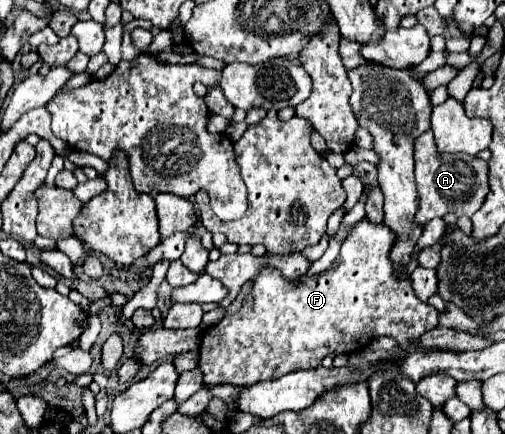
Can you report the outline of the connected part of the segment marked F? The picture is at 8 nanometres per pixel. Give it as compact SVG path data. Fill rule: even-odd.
M368 217L360 219L346 235L346 239L342 241L342 249L340 249L340 257L332 263L332 267L312 279L304 279L304 283L300 285L292 285L288 283L286 279L282 279L282 275L278 275L278 271L262 271L262 275L258 275L258 279L254 281L254 289L250 291L250 295L244 299L242 303L242 309L236 313L236 315L230 315L230 317L224 317L220 323L216 323L214 327L206 329L204 335L202 335L202 343L200 343L200 371L204 373L204 383L206 385L218 385L218 383L232 383L232 385L254 385L254 383L260 383L260 381L268 381L268 379L280 379L282 375L286 373L292 373L292 371L300 371L300 369L314 369L320 365L320 361L334 353L354 353L358 349L364 349L374 337L380 337L380 335L388 335L388 337L394 337L398 341L400 347L406 347L406 351L416 351L416 349L408 349L410 347L410 341L412 339L418 339L418 335L434 329L438 325L438 311L420 301L416 295L414 295L414 289L412 289L412 281L406 273L402 275L396 275L396 269L394 269L394 263L390 259L390 251L392 247L396 245L396 239L398 235L386 227L384 223L372 223Z

